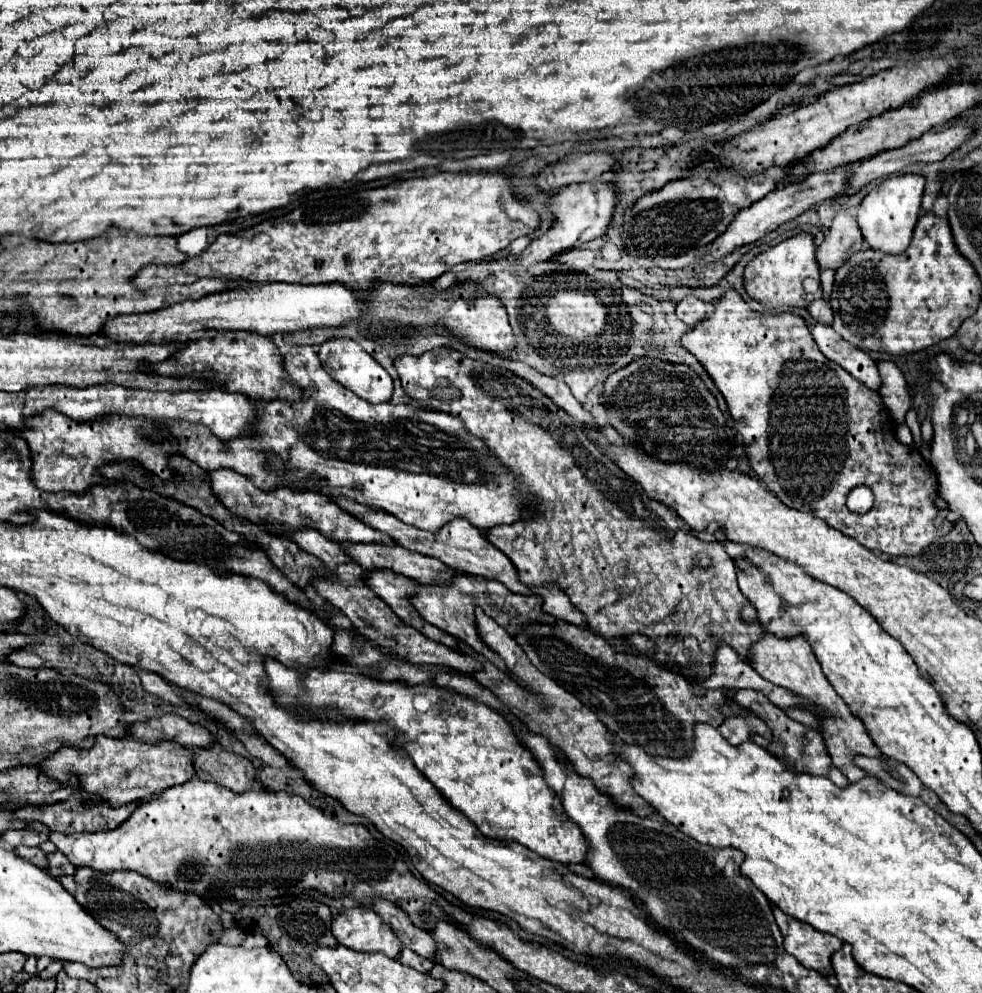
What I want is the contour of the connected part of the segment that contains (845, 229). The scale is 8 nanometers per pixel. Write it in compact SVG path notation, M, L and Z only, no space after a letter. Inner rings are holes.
M839 210L833 218L831 228L827 230L825 240L817 248L819 268L833 268L845 264L845 258L853 254L853 250L861 250L863 236L857 226L857 218L849 210Z

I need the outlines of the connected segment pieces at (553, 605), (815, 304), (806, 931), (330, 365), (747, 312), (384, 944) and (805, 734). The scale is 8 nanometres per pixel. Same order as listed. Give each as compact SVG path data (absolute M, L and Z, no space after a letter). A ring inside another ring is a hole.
M545 584L545 586L539 588L539 594L541 594L541 598L543 598L543 610L545 610L547 614L553 614L555 618L561 618L561 620L565 620L565 622L569 622L569 624L587 628L585 614L571 604L569 596L567 596L559 586Z
M819 298L819 300L813 300L809 304L809 314L815 318L815 320L821 320L821 322L833 322L833 312L831 312L831 306L825 298Z
M773 908L777 926L785 938L785 950L799 958L807 968L815 968L823 974L831 974L831 954L841 948L841 940L833 934L825 934L809 926L807 922L787 916L779 908Z
M329 338L319 346L319 360L321 366L325 368L325 372L329 376L333 376L339 384L343 384L347 390L355 392L359 398L379 404L379 402L387 402L393 394L393 380L387 374L387 370L371 356L367 354L357 340L353 338Z
M729 288L717 300L715 310L689 328L681 342L703 362L705 370L715 380L727 400L735 428L743 436L753 470L783 504L809 512L865 548L881 550L887 556L915 556L953 528L945 518L943 530L937 528L937 476L933 466L925 462L919 450L897 440L897 424L889 416L879 392L863 386L863 382L855 380L817 350L801 316L789 312L765 316L751 310L739 292ZM861 484L873 490L875 504L869 512L855 514L847 508L845 500L847 494Z
M355 906L335 916L331 932L341 946L357 952L383 952L389 958L397 958L403 948L381 916L365 906Z
M733 690L731 692L731 698L735 700L735 704L755 712L759 718L763 718L773 734L773 740L767 740L759 734L751 734L751 740L759 746L765 746L771 750L771 754L777 754L779 758L785 758L789 764L793 764L797 770L807 770L809 774L819 774L819 776L827 776L829 768L833 766L831 762L831 756L827 754L827 748L825 748L825 742L823 742L823 736L813 730L813 728L807 728L799 722L795 722L793 718L789 718L779 706L775 706L773 702L769 702L769 698L765 698L761 692L757 690Z

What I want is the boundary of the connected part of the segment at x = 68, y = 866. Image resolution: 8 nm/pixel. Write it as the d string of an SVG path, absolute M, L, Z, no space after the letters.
M53 852L47 856L49 860L49 874L51 876L61 876L61 874L75 874L75 866L65 858L65 854L61 852Z

